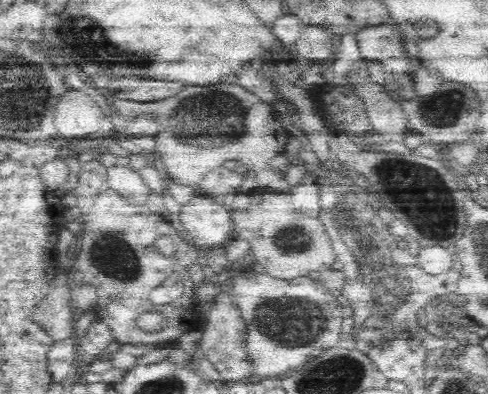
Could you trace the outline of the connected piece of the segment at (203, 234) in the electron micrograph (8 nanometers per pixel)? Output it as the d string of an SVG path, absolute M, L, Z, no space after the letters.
M200 192L181 206L181 225L194 246L218 247L232 237L232 209Z

